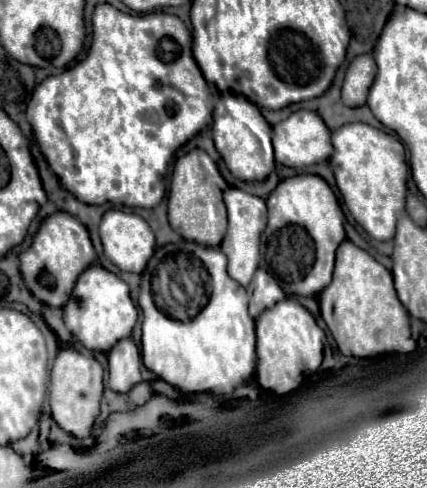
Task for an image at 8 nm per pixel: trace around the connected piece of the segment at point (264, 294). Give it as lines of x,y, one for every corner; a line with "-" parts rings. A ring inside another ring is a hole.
259,268
253,278
253,294
249,300
249,314
253,318
257,318
263,310
271,308
273,304
277,304
283,298
285,298
285,292
281,290
281,286
277,286
275,278

